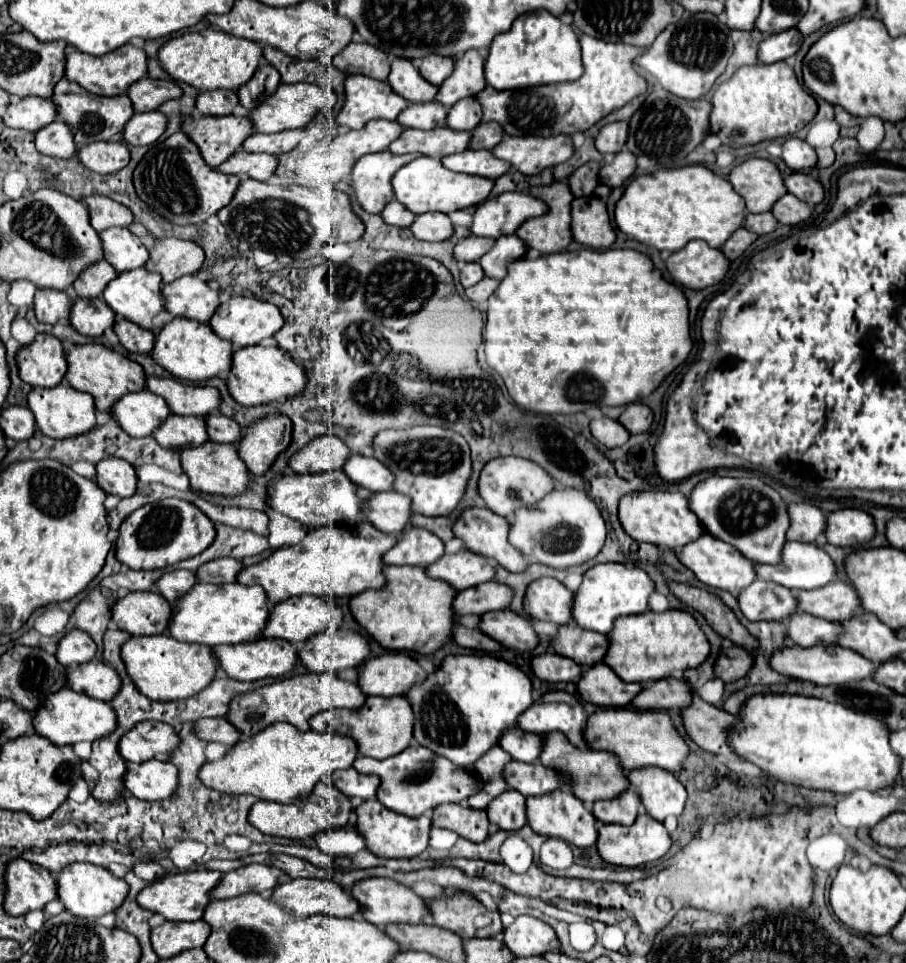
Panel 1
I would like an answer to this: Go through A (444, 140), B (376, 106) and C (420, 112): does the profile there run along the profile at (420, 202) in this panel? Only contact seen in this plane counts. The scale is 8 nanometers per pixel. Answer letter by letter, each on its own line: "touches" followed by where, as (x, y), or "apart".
A: touches (431, 156)
B: apart
C: apart

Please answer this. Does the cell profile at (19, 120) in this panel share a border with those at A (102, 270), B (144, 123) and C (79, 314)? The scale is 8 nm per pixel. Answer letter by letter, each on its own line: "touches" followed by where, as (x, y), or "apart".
A: apart
B: apart
C: apart

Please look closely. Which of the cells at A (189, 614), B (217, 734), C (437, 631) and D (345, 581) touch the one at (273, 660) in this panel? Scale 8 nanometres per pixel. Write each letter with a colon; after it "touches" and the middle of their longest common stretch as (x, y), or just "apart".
A: touches (237, 643)
B: apart
C: apart
D: apart

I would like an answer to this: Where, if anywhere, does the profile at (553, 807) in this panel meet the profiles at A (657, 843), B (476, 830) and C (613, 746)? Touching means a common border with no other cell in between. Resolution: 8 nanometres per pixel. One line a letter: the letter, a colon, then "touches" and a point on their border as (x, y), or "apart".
A: touches (596, 833)
B: apart
C: apart

